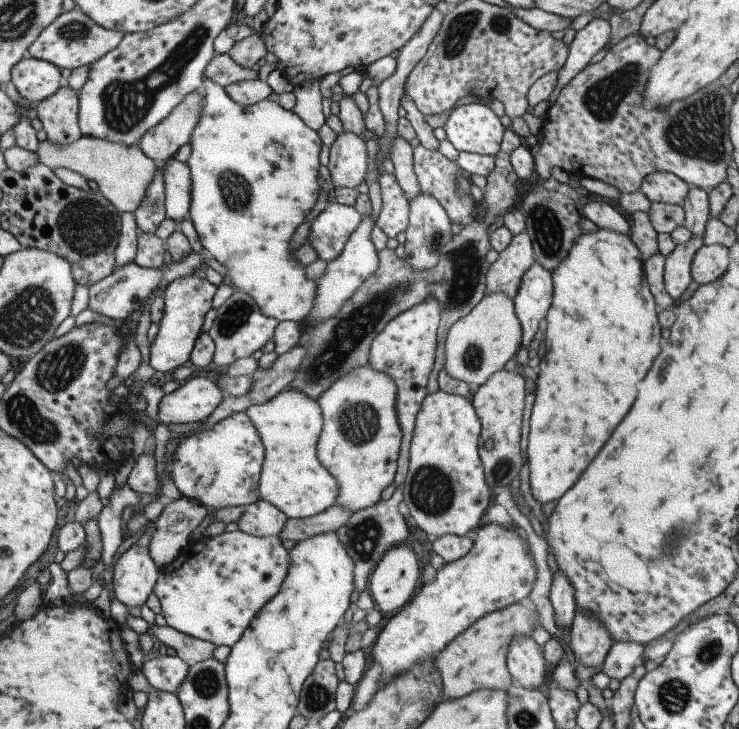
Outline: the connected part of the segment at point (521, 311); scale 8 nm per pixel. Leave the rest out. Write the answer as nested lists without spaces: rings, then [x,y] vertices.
[[[536,261],[522,275],[517,294],[514,295],[514,310],[521,324],[521,344],[530,348],[538,332],[538,322],[546,316],[552,302],[551,272]]]

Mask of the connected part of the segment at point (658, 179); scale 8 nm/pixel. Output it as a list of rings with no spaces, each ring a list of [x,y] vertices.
[[[654,171],[646,175],[640,191],[651,202],[668,203],[682,206],[690,186],[674,173],[668,171]]]

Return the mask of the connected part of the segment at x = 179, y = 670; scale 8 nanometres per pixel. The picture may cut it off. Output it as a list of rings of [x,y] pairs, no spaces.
[[[167,654],[145,661],[141,671],[156,690],[174,693],[186,678],[189,668],[177,654]]]

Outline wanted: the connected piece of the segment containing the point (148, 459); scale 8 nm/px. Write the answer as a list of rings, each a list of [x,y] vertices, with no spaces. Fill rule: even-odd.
[[[149,452],[143,453],[134,464],[127,479],[127,485],[140,495],[155,494],[160,496],[160,484],[157,482],[155,457]]]

